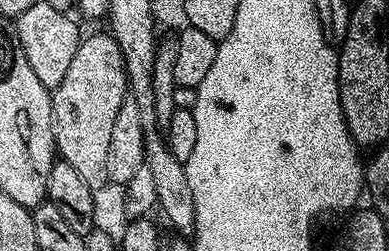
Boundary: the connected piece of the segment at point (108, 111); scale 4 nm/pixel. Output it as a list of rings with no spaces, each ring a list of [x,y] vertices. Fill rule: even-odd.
[[[111,33],[81,37],[78,52],[74,52],[74,61],[66,77],[56,90],[51,91],[52,129],[56,132],[59,157],[66,164],[71,164],[92,190],[100,189],[110,181],[106,172],[110,135],[114,132],[118,108],[122,108],[129,94],[128,72],[122,48]]]

